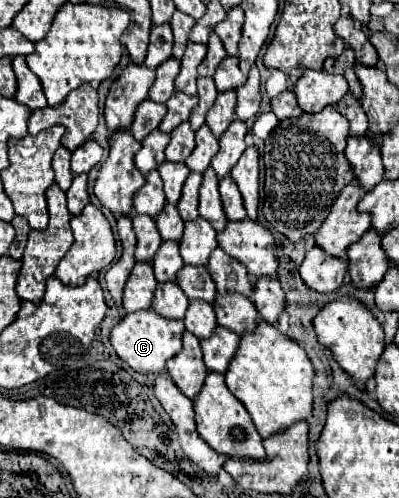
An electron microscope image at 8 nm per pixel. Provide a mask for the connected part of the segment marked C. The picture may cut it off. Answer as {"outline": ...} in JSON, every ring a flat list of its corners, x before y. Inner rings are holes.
{"outline":[[153,309,127,313,109,333,109,341,113,349,117,351,119,359,123,359,133,371,143,375,155,375,165,371,165,361,179,353,183,347,181,335,183,335,183,321,177,319,165,319,157,315]]}

